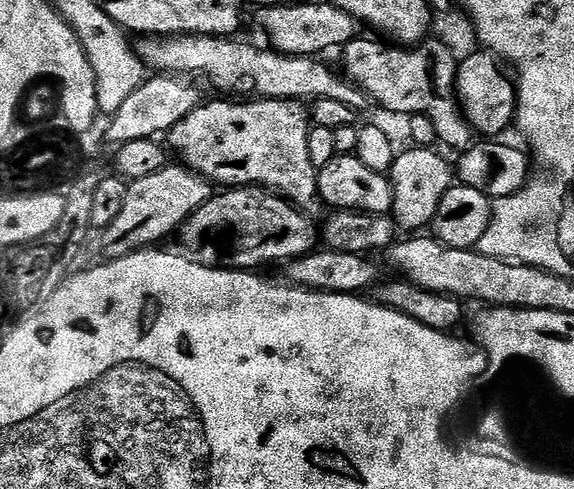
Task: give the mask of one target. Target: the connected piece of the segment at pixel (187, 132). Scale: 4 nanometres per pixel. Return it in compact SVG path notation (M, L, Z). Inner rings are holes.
M228 98L216 99L220 100L212 100L209 104L201 103L166 133L167 147L173 153L176 151L180 155L179 163L191 172L197 172L213 185L263 188L284 197L289 204L295 204L301 210L312 210L312 207L318 204L316 190L318 170L306 154L296 156L296 148L298 152L298 146L303 145L307 140L310 127L310 117L305 105L298 100L252 98L247 102L233 102Z

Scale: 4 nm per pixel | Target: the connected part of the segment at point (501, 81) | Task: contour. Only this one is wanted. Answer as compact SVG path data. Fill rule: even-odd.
M487 50L472 52L459 61L456 70L456 98L460 101L460 113L471 126L473 133L484 138L500 138L507 128L513 127L516 119L516 81L511 75L504 73L505 65Z

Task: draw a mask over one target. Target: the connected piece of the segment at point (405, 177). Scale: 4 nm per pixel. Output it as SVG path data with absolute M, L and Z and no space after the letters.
M415 146L409 147L409 152L401 151L399 155L397 155L396 161L392 164L392 171L390 173L390 179L392 182L392 211L390 213L393 220L396 222L397 229L403 230L404 228L406 231L405 233L408 234L416 234L419 233L421 230L427 229L429 225L432 223L432 219L434 218L434 214L438 210L438 202L442 202L442 198L444 195L448 193L454 187L454 168L447 164L446 161L443 160L442 157L439 156L439 151L430 149L430 148L418 148Z

